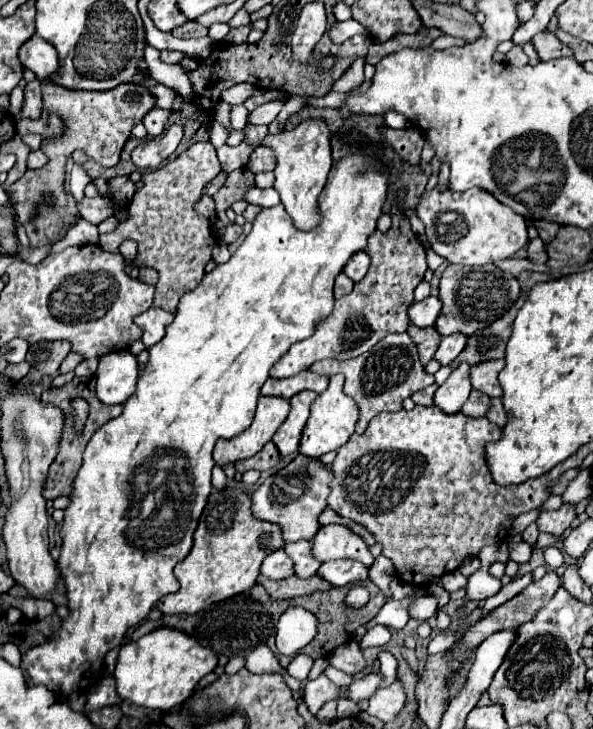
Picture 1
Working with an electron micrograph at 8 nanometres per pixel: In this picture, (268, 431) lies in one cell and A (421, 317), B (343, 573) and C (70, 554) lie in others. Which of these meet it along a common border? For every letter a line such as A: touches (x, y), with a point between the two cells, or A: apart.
A: apart
B: apart
C: touches (236, 435)

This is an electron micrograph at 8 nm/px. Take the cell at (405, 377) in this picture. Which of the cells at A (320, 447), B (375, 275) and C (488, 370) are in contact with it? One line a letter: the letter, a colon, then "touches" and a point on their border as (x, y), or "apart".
A: touches (349, 397)
B: touches (358, 355)
C: apart

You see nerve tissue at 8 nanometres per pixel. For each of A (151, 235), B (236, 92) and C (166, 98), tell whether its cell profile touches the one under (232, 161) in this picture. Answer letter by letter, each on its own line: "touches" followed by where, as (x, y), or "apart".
A: touches (218, 160)
B: apart
C: apart

